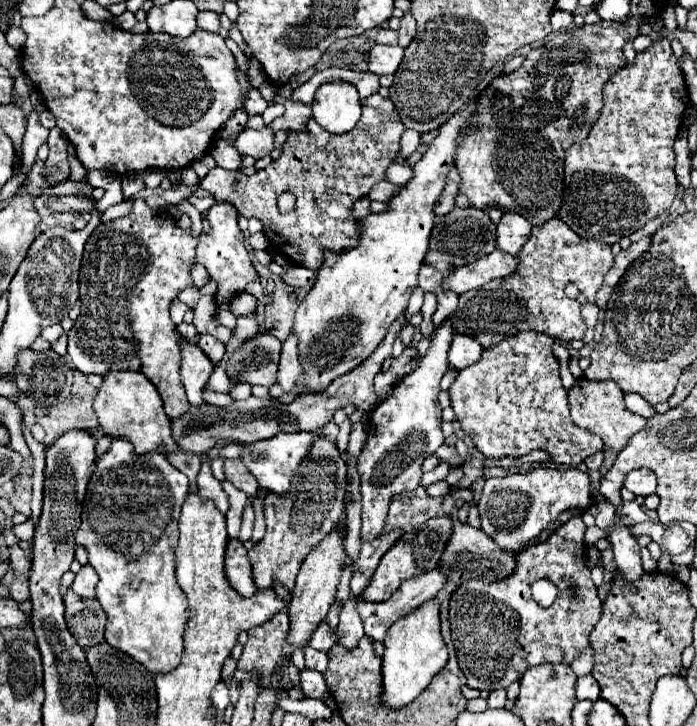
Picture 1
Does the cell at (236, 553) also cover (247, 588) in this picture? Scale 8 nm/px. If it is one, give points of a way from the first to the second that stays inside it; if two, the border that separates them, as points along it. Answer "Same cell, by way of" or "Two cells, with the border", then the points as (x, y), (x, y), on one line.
Same cell, by way of (245, 569)

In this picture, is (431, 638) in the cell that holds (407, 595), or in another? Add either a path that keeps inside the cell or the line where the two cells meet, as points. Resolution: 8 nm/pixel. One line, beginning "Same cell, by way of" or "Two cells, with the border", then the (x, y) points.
Two cells, with the border (383, 642), (391, 625), (394, 625), (399, 619), (410, 615), (413, 611), (419, 609), (421, 605), (427, 603), (427, 601), (434, 600)

